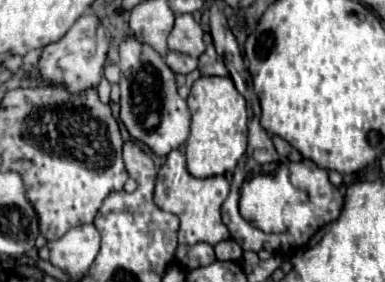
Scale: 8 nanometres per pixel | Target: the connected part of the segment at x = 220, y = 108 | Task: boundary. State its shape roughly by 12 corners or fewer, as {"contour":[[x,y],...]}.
{"contour":[[232,78],[190,88],[188,172],[232,172],[248,112]]}

